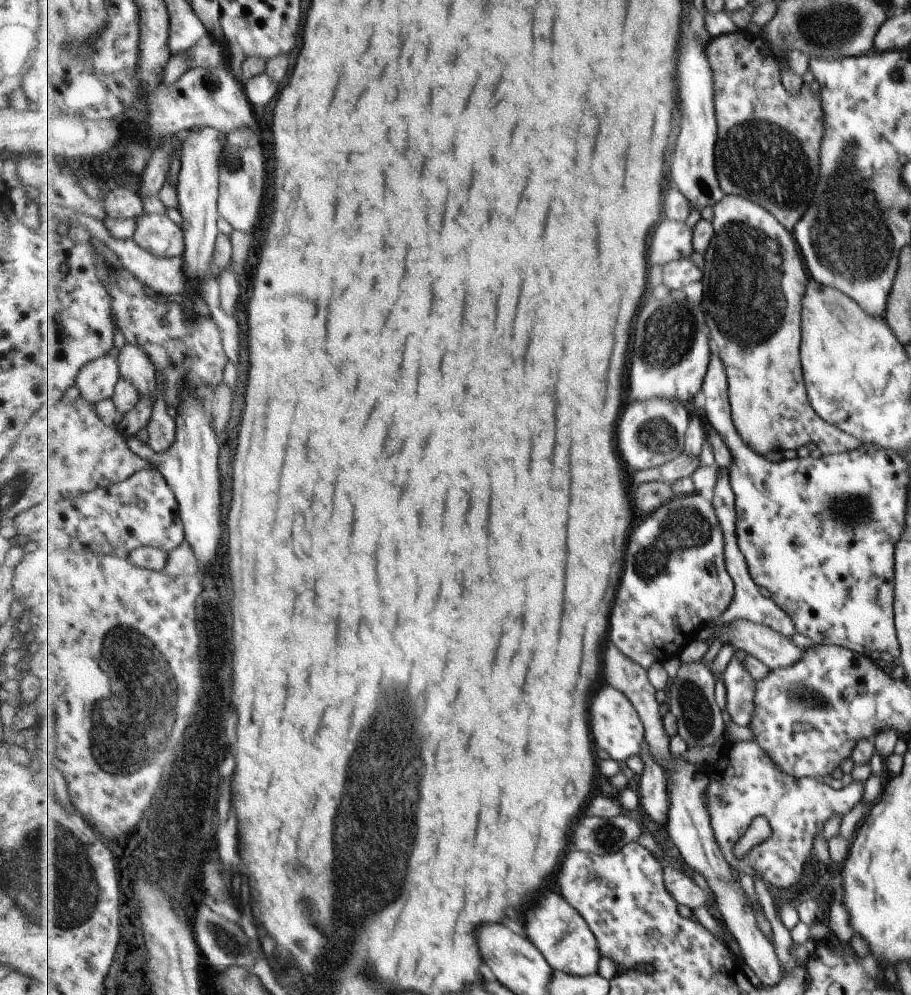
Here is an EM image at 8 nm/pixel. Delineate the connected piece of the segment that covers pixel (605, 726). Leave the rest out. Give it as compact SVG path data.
M614 686L602 688L592 700L590 714L592 714L592 728L594 728L596 744L600 748L606 748L613 759L626 763L634 756L642 756L642 750L644 750L647 740L645 722L642 721L637 706L624 692Z

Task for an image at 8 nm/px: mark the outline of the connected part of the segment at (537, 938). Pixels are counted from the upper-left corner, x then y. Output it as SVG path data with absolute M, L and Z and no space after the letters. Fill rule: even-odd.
M546 892L536 908L530 910L526 930L538 948L545 953L553 968L572 976L594 976L602 966L601 945L589 921L566 899L556 892Z

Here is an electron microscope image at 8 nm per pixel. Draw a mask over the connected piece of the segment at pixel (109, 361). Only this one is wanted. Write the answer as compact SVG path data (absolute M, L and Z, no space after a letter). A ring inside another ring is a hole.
M106 355L95 360L81 372L77 386L82 398L93 407L104 400L112 400L118 383L122 380L119 359Z

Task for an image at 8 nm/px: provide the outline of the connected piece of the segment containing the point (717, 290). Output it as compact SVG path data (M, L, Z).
M726 195L724 200L721 200L716 206L713 207L715 211L715 237L713 245L709 248L705 258L703 283L706 287L706 300L703 302L707 321L709 324L710 335L714 338L720 348L720 352L724 362L727 364L729 381L731 386L731 403L733 404L734 422L738 426L738 432L742 434L742 438L754 447L754 450L761 456L768 456L772 452L785 451L790 449L800 450L804 446L811 446L819 448L823 455L840 454L850 451L855 451L860 448L863 443L857 437L845 433L841 428L836 425L827 423L826 420L819 416L818 412L811 404L805 379L805 368L803 364L802 347L803 347L803 310L805 307L806 296L806 267L804 266L804 258L800 254L800 248L794 234L790 234L790 230L774 216L770 209L764 208L756 201L750 200L745 196Z

